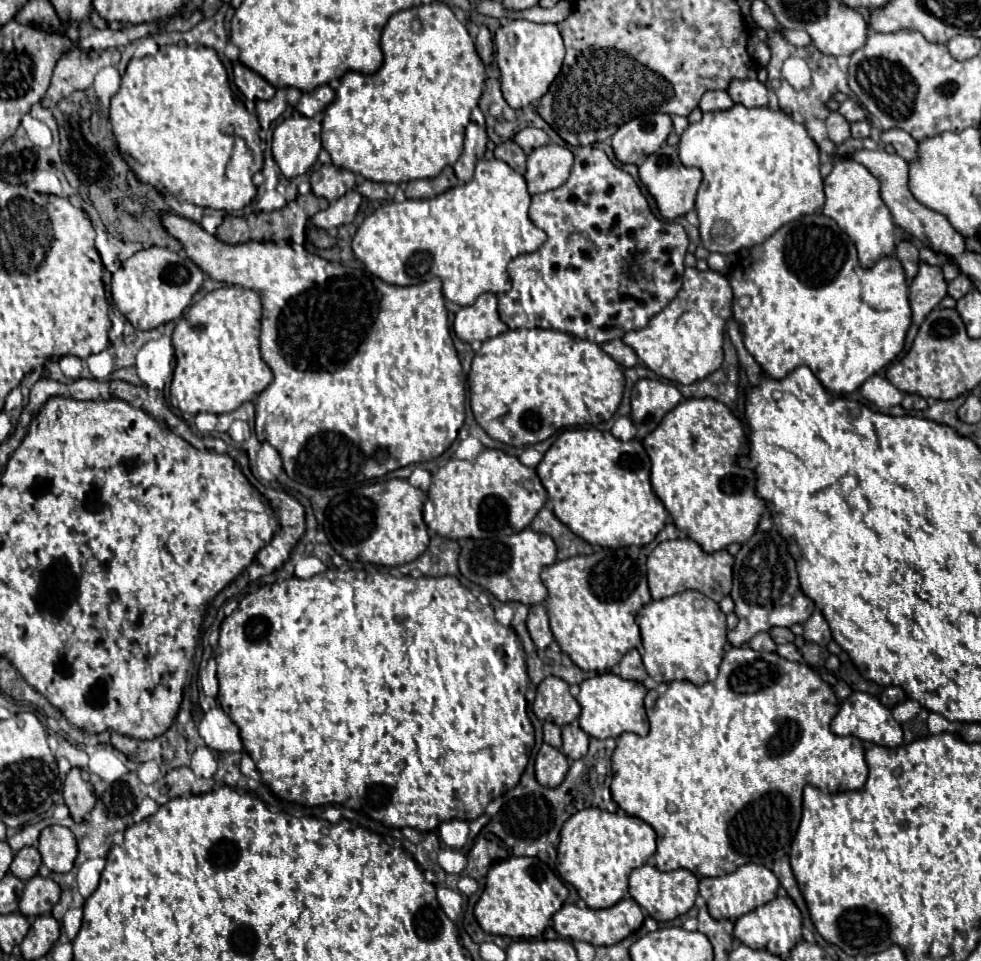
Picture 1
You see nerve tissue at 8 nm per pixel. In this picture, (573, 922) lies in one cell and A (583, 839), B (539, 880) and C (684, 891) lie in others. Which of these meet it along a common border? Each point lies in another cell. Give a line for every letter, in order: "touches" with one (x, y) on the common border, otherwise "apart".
A: touches (603, 908)
B: touches (556, 912)
C: touches (638, 904)

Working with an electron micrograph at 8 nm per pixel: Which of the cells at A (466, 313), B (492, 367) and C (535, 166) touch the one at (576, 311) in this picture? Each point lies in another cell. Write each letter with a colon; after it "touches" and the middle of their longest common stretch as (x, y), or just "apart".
A: touches (498, 314)
B: touches (558, 330)
C: touches (560, 184)

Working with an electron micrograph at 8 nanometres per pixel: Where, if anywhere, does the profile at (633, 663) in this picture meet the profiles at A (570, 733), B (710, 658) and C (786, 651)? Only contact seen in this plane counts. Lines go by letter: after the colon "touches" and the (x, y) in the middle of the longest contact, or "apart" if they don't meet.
A: apart
B: touches (643, 664)
C: apart

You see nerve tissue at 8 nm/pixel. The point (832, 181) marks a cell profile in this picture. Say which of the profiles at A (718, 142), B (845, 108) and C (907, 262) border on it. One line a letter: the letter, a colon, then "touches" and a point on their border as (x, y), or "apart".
A: touches (824, 195)
B: apart
C: touches (896, 245)

